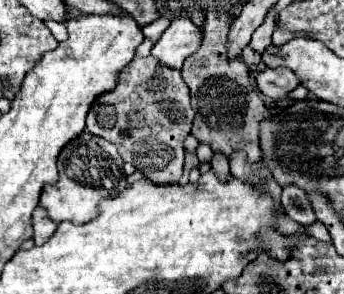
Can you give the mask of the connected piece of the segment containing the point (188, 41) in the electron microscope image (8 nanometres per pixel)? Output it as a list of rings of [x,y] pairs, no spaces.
[[[172,19],[170,27],[164,31],[160,41],[154,45],[152,55],[172,69],[182,69],[186,57],[196,53],[202,43],[202,29],[190,19]]]

